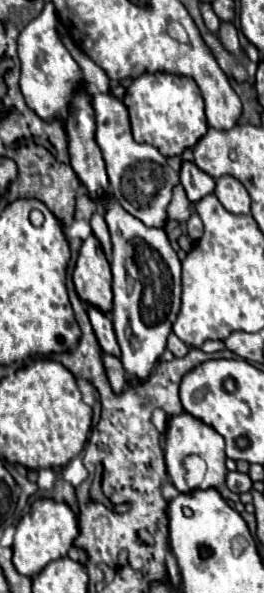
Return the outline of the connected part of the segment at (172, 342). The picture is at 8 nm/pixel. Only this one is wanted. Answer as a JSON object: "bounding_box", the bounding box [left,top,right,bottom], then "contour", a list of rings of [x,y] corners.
{"bounding_box":[167,333,189,357],"contour":[[[171,333],[171,335],[167,337],[167,349],[169,349],[175,357],[185,357],[187,351],[189,351],[189,347],[183,345],[183,341],[179,341],[179,337],[175,337],[175,333]]]}

